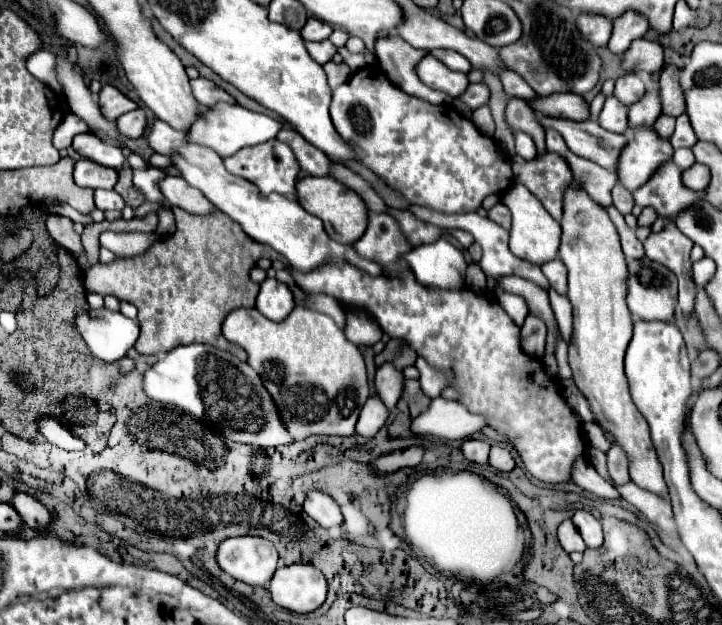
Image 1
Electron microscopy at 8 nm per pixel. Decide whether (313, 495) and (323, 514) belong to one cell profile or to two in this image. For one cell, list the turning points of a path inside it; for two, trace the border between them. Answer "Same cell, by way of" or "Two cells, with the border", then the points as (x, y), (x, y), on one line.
Same cell, by way of (317, 505)

